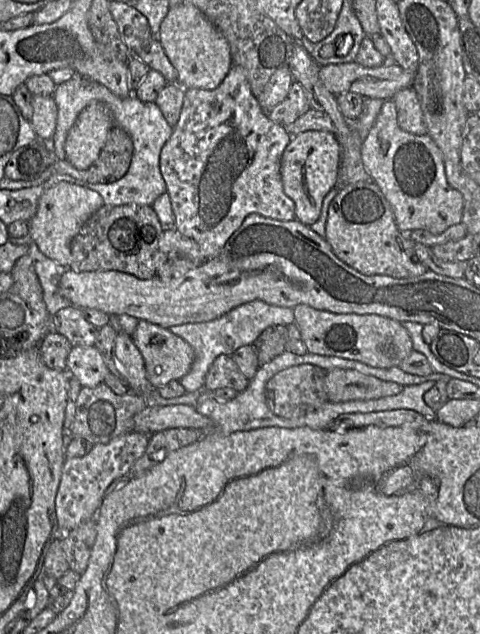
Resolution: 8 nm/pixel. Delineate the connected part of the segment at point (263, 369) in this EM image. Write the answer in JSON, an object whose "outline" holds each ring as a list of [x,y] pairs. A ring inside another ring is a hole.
{"outline":[[[286,350],[279,356],[275,357],[270,362],[261,365],[258,368],[255,376],[249,381],[247,388],[242,392],[238,393],[238,395],[235,398],[231,400],[222,401],[213,398],[210,392],[204,392],[203,394],[200,394],[198,402],[195,405],[195,408],[200,414],[210,418],[213,422],[213,429],[207,432],[216,431],[221,434],[228,435],[236,431],[249,431],[259,428],[266,428],[266,427],[282,427],[282,426],[271,425],[272,421],[271,417],[272,416],[278,417],[278,416],[275,415],[269,409],[266,403],[265,400],[266,383],[270,378],[272,378],[278,372],[288,367],[302,365],[302,364],[315,365],[323,368],[324,370],[330,370],[334,368],[353,369],[359,371],[360,373],[373,376],[383,381],[395,382],[397,384],[402,385],[403,387],[409,385],[421,384],[426,381],[444,380],[445,382],[448,382],[448,380],[452,379],[450,376],[439,373],[431,373],[430,375],[427,376],[417,376],[417,375],[408,374],[402,371],[397,366],[391,368],[375,368],[363,364],[359,361],[340,358],[336,356],[324,356],[324,355],[313,354],[310,352],[307,352],[304,355],[297,355]]]}

